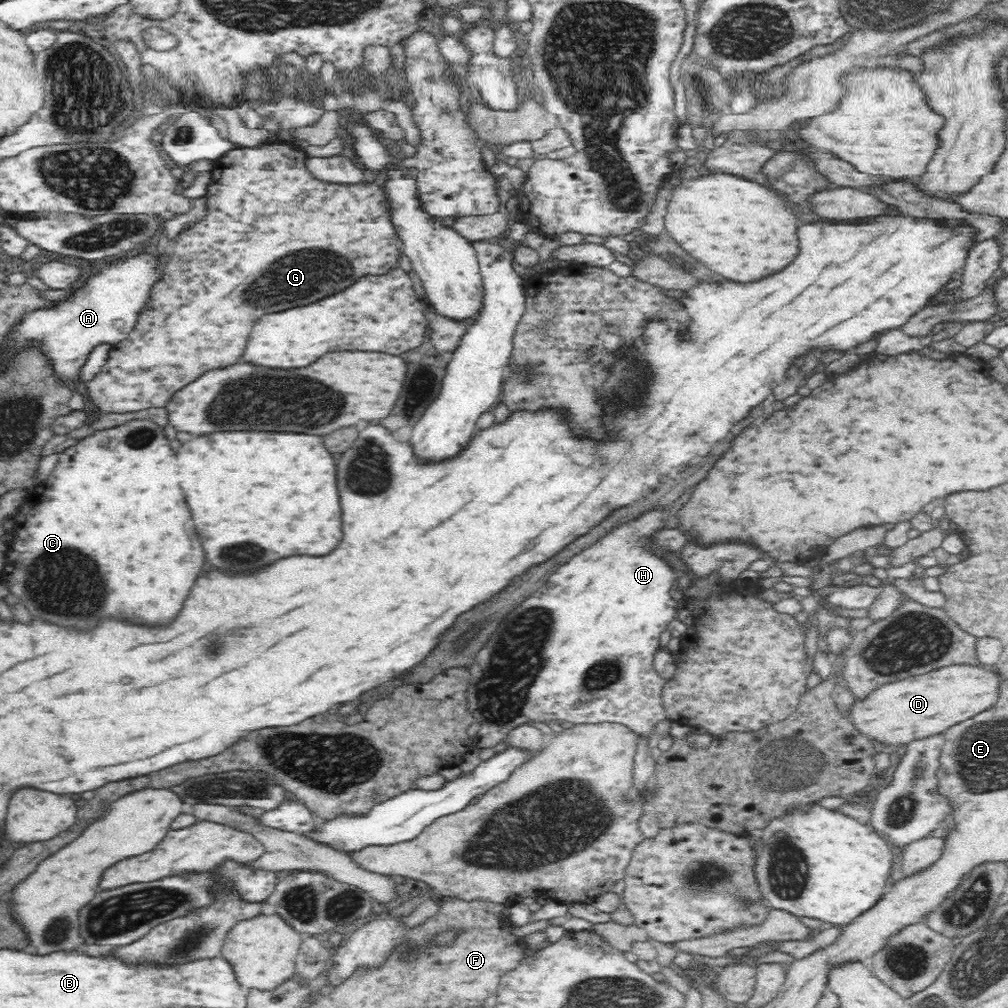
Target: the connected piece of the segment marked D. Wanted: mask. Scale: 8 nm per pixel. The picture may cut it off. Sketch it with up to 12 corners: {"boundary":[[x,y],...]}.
{"boundary":[[954,664],[876,688],[848,719],[905,746],[992,708],[992,666]]}

